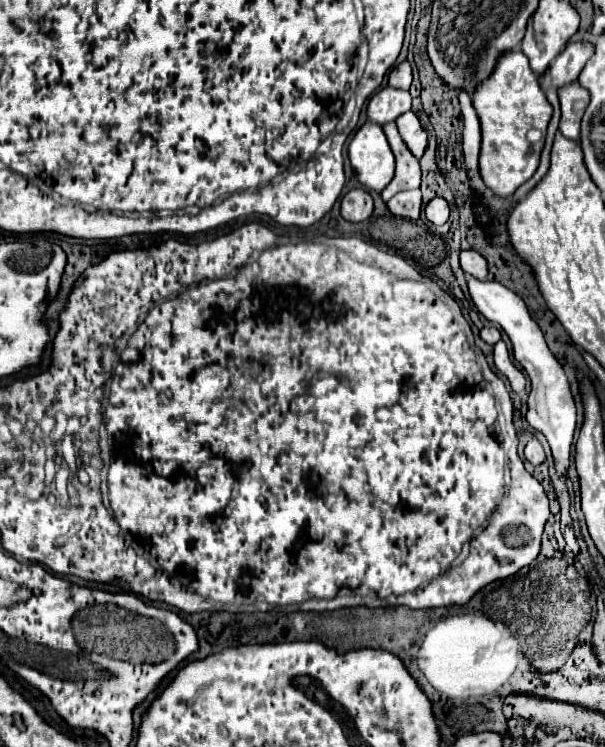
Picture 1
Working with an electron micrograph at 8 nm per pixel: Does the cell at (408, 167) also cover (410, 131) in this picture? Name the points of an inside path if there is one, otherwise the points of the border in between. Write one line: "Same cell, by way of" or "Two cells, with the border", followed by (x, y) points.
Two cells, with the border (396, 121), (397, 128), (399, 134), (401, 135), (401, 138), (403, 139), (403, 142), (411, 151), (411, 154), (415, 156), (415, 158), (419, 159)

